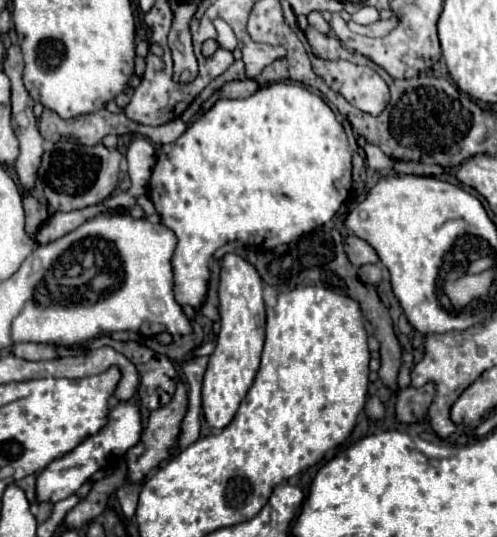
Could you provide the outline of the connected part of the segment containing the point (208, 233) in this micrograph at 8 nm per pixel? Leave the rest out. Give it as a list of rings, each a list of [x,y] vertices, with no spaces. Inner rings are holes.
[[[280,81],[270,84],[270,86],[262,86],[258,88],[252,96],[242,98],[242,100],[218,100],[204,116],[200,116],[196,122],[192,122],[186,132],[170,144],[164,144],[158,152],[158,160],[156,166],[152,170],[152,178],[150,178],[150,188],[148,188],[148,196],[154,202],[156,210],[162,216],[162,224],[166,224],[170,230],[174,230],[176,234],[177,244],[172,256],[172,270],[174,270],[174,296],[176,302],[180,306],[192,306],[192,308],[200,308],[204,298],[206,298],[206,286],[208,286],[210,278],[209,263],[213,258],[213,254],[224,244],[228,242],[242,242],[246,246],[258,246],[258,248],[266,248],[272,250],[280,244],[288,244],[292,240],[296,240],[298,236],[322,226],[324,222],[330,222],[334,218],[334,214],[338,212],[338,208],[342,206],[344,200],[348,200],[350,194],[350,184],[352,184],[352,150],[348,146],[348,138],[346,132],[342,128],[342,124],[336,120],[334,112],[330,110],[330,106],[316,94],[312,94],[310,90],[306,90],[304,86],[298,86],[298,82]]]

